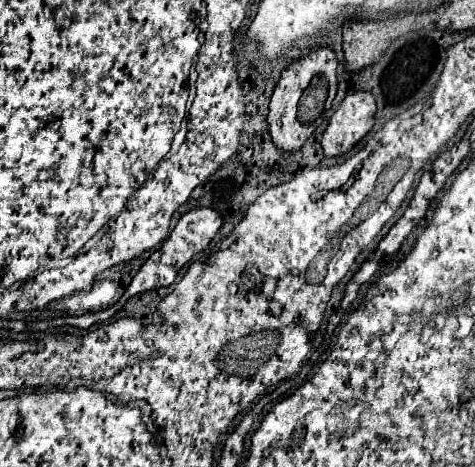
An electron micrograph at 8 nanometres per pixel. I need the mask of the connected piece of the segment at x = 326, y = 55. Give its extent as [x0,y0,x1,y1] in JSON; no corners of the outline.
[267,47,339,153]

